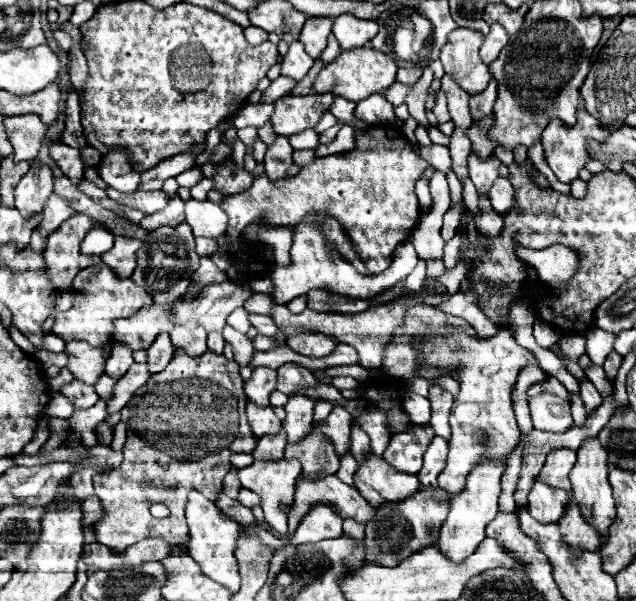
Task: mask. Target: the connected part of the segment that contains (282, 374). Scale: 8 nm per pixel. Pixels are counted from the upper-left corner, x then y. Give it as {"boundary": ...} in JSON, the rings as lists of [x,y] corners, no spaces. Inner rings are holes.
{"boundary":[[[281,366],[277,374],[277,390],[281,390],[283,394],[293,394],[299,388],[317,384],[317,378],[305,366]]]}

